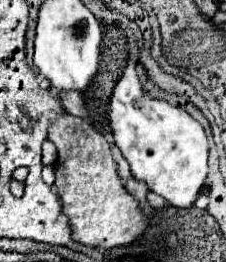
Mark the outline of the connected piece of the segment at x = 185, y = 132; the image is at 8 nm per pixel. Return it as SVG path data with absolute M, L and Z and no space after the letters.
M132 59L126 61L124 71L122 71L122 75L120 75L110 99L108 99L106 117L108 117L112 135L114 135L114 147L118 147L120 153L124 155L124 159L130 163L132 175L136 179L146 181L148 189L162 195L172 207L178 207L178 209L194 207L194 201L198 199L198 195L200 195L200 191L204 187L206 175L208 175L208 141L206 141L206 133L204 133L202 125L190 113L186 113L180 105L162 101L162 99L152 99L144 91L142 83L140 83L140 79L136 75L136 61L132 61Z

